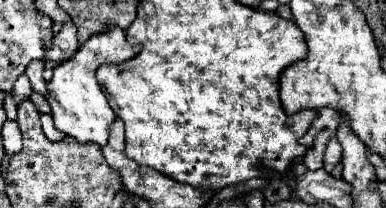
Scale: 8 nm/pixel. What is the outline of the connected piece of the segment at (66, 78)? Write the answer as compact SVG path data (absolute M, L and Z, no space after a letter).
M108 26L100 34L92 34L84 44L78 46L74 56L70 60L60 62L54 68L54 76L50 82L46 82L48 88L48 104L52 108L52 118L54 126L64 132L66 136L76 138L78 142L96 142L100 146L106 144L108 140L108 128L114 122L116 114L112 106L108 104L106 94L102 92L100 84L96 82L94 74L100 64L120 64L122 60L128 60L138 54L136 46L130 46L126 42L124 30L118 26Z

